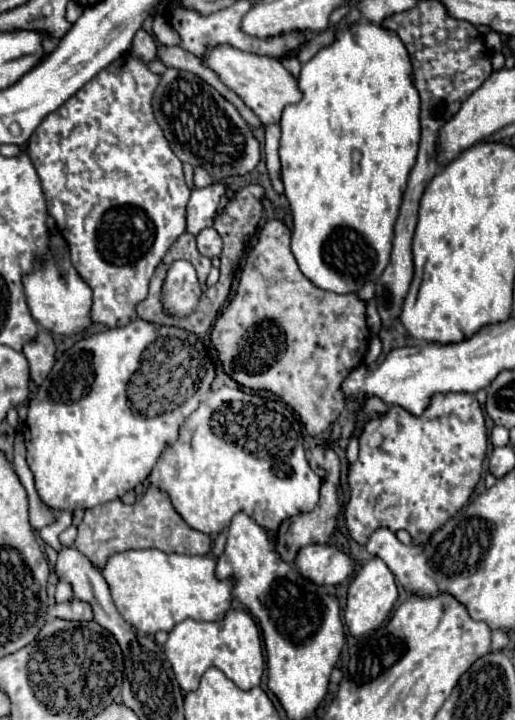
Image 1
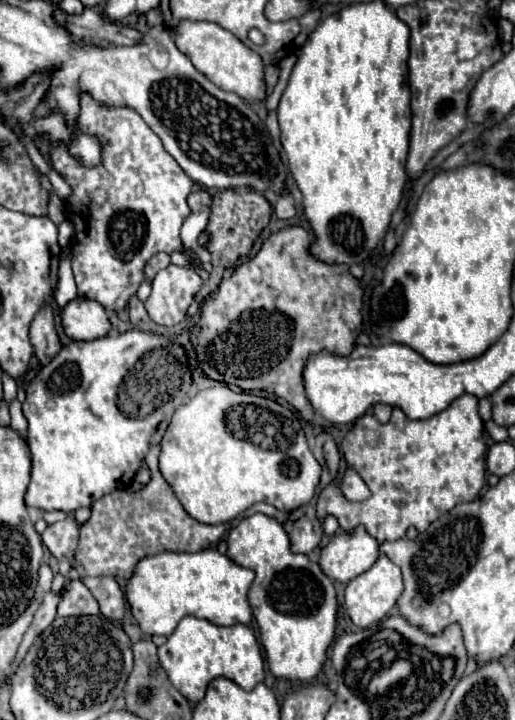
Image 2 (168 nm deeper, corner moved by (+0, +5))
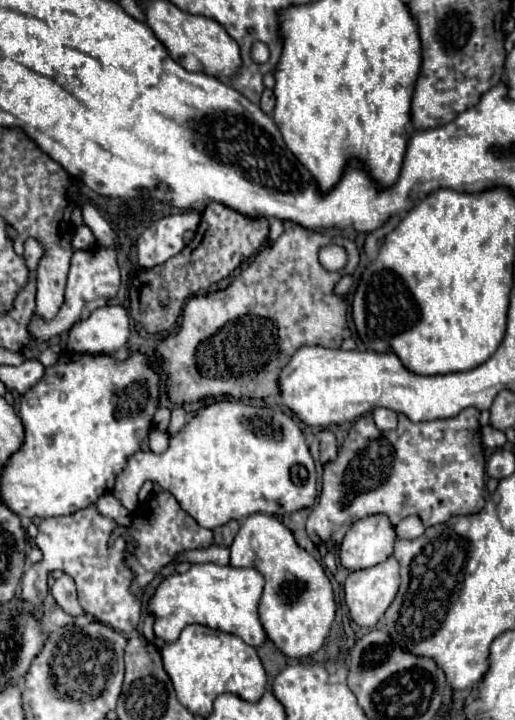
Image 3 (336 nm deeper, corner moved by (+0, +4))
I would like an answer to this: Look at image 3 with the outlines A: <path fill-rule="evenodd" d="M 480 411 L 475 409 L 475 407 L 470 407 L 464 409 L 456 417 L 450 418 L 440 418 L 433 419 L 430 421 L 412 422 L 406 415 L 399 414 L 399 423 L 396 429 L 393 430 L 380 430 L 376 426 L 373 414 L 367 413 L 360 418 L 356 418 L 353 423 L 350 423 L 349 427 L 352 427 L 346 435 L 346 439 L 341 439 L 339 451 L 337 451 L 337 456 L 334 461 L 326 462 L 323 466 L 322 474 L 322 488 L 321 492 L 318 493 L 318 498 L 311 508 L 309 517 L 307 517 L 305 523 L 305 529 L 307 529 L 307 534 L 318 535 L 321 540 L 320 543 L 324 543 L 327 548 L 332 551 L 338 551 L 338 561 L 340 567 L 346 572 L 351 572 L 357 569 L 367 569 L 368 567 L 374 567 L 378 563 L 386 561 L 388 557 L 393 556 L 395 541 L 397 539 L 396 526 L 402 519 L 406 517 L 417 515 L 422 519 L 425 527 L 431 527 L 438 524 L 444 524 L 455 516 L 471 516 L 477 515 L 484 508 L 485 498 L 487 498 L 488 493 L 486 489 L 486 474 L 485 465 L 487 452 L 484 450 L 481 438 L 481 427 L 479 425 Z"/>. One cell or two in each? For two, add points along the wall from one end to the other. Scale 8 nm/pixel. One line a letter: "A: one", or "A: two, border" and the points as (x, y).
A: two, border (395, 526), (381, 512), (364, 516), (345, 533), (337, 549)

